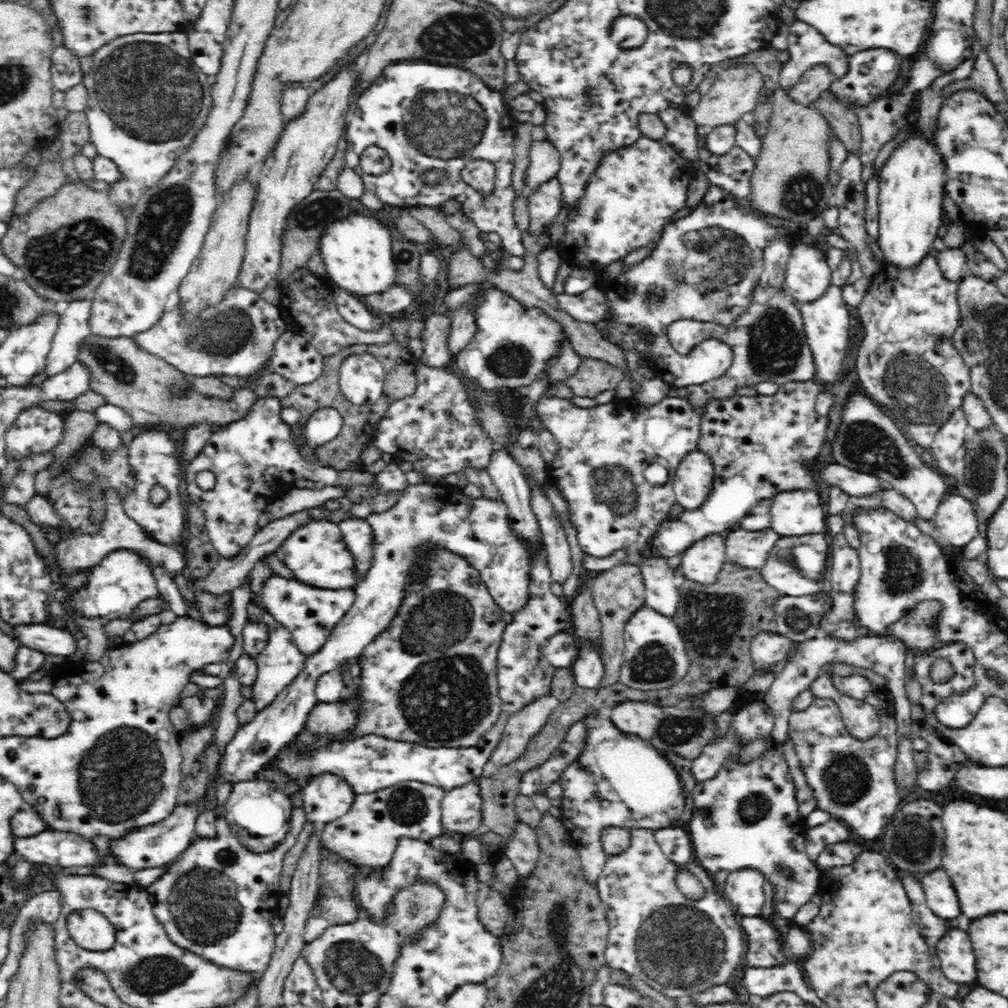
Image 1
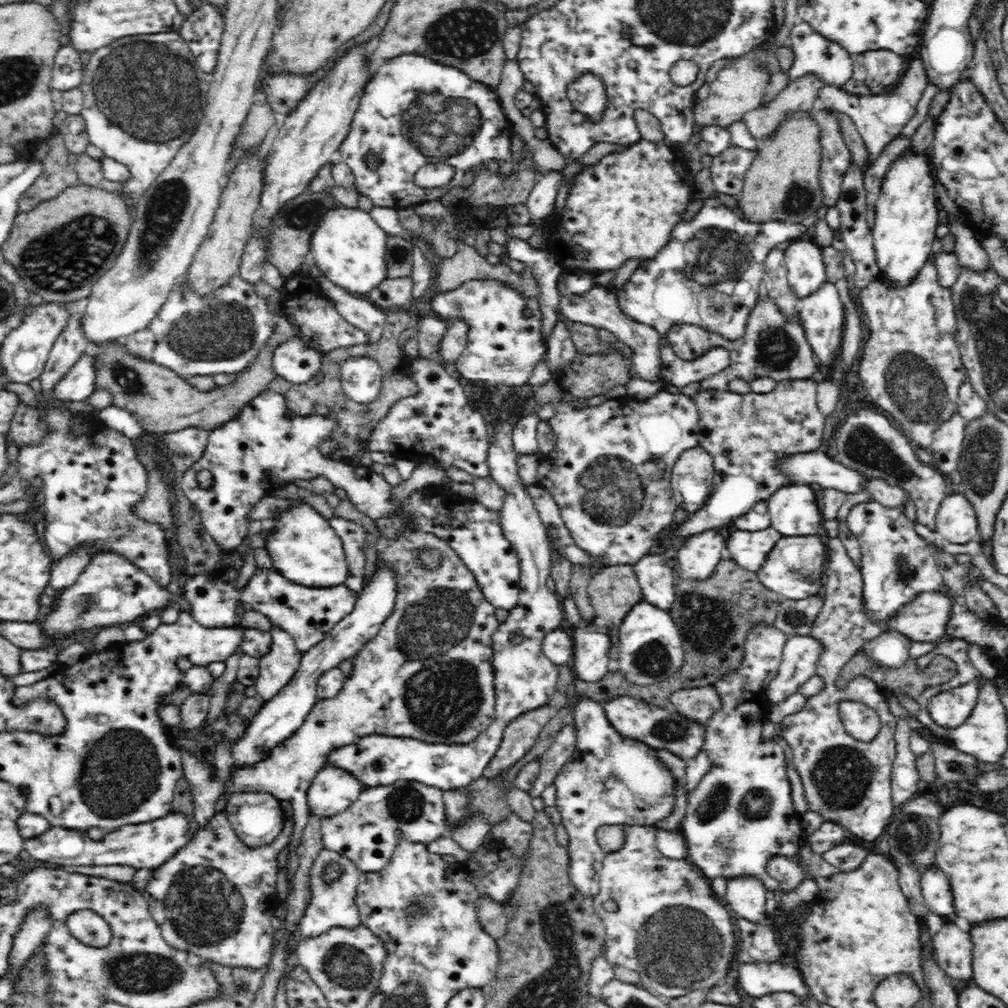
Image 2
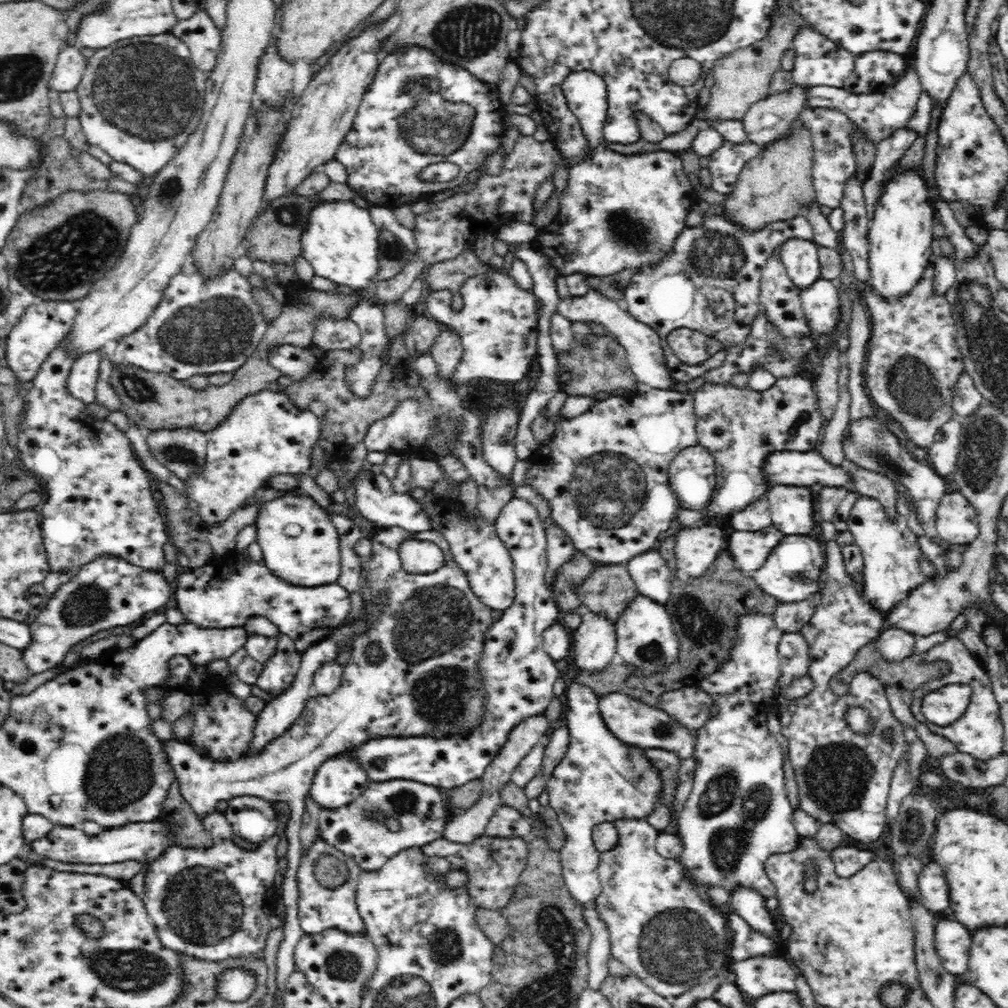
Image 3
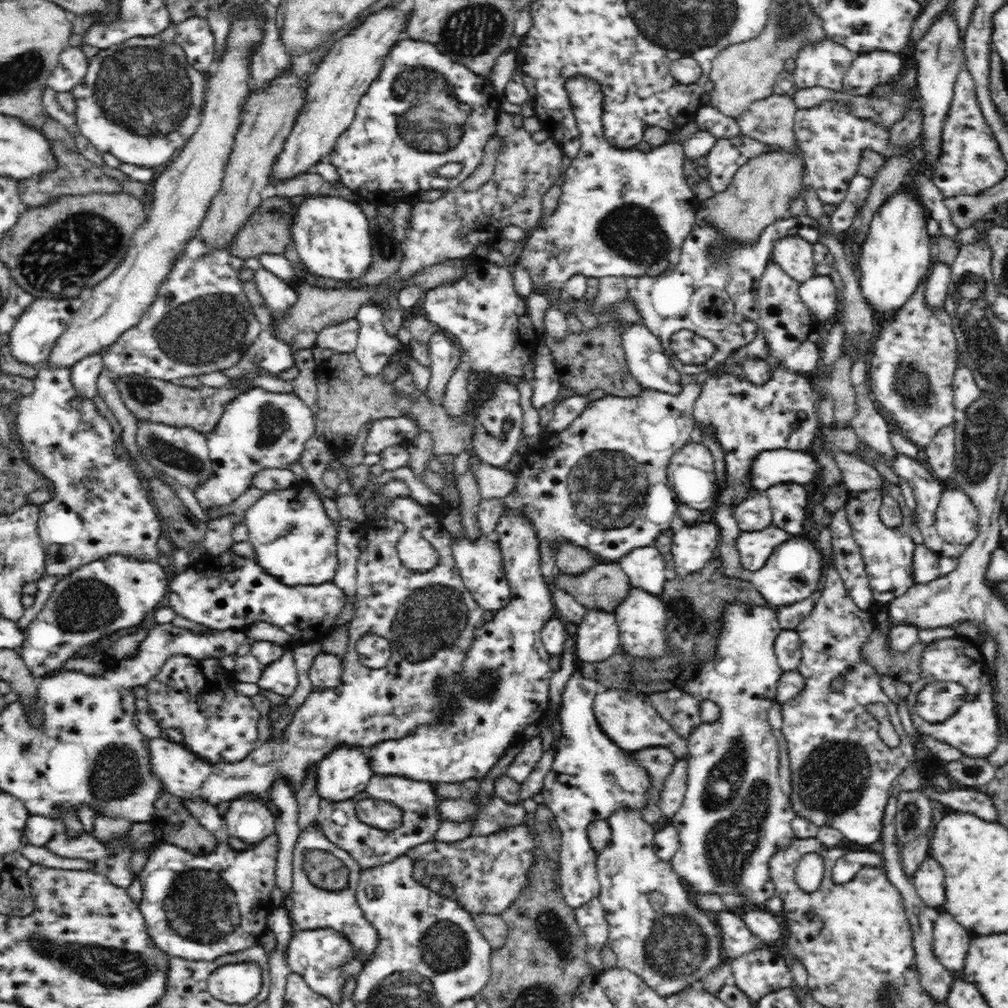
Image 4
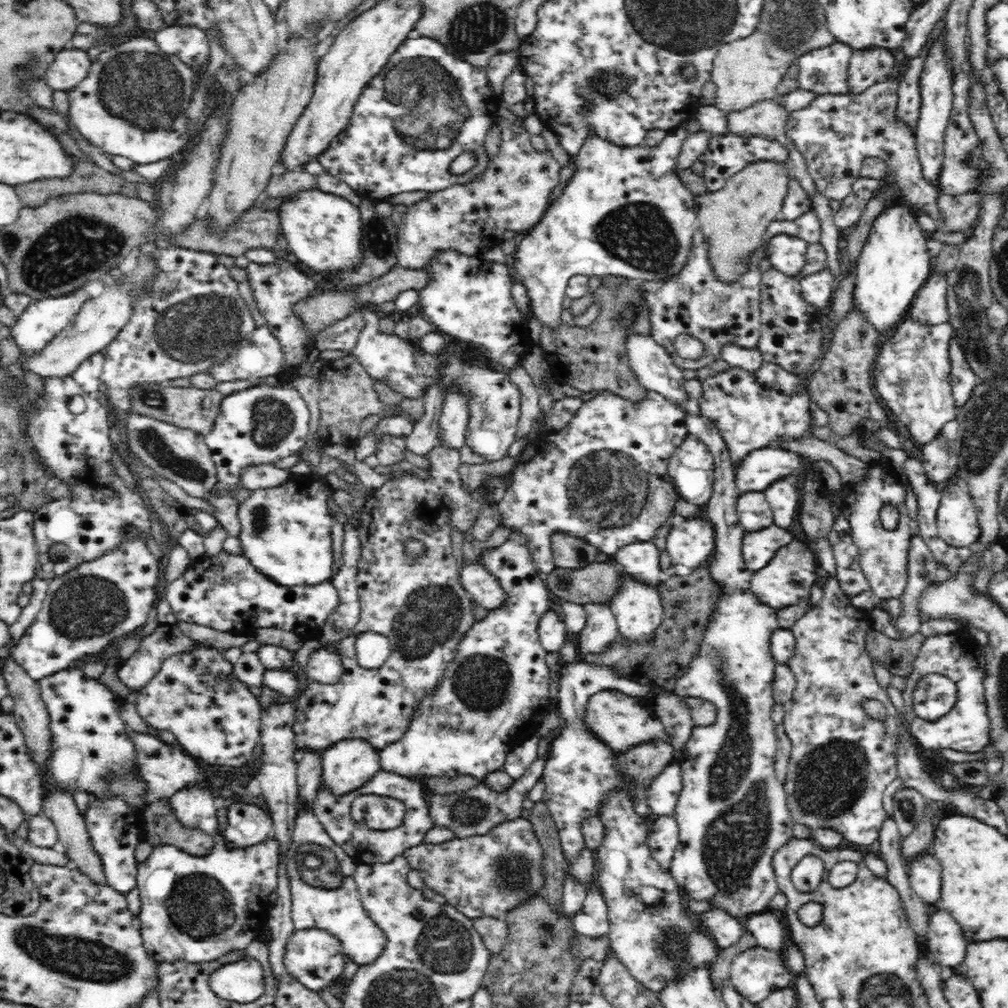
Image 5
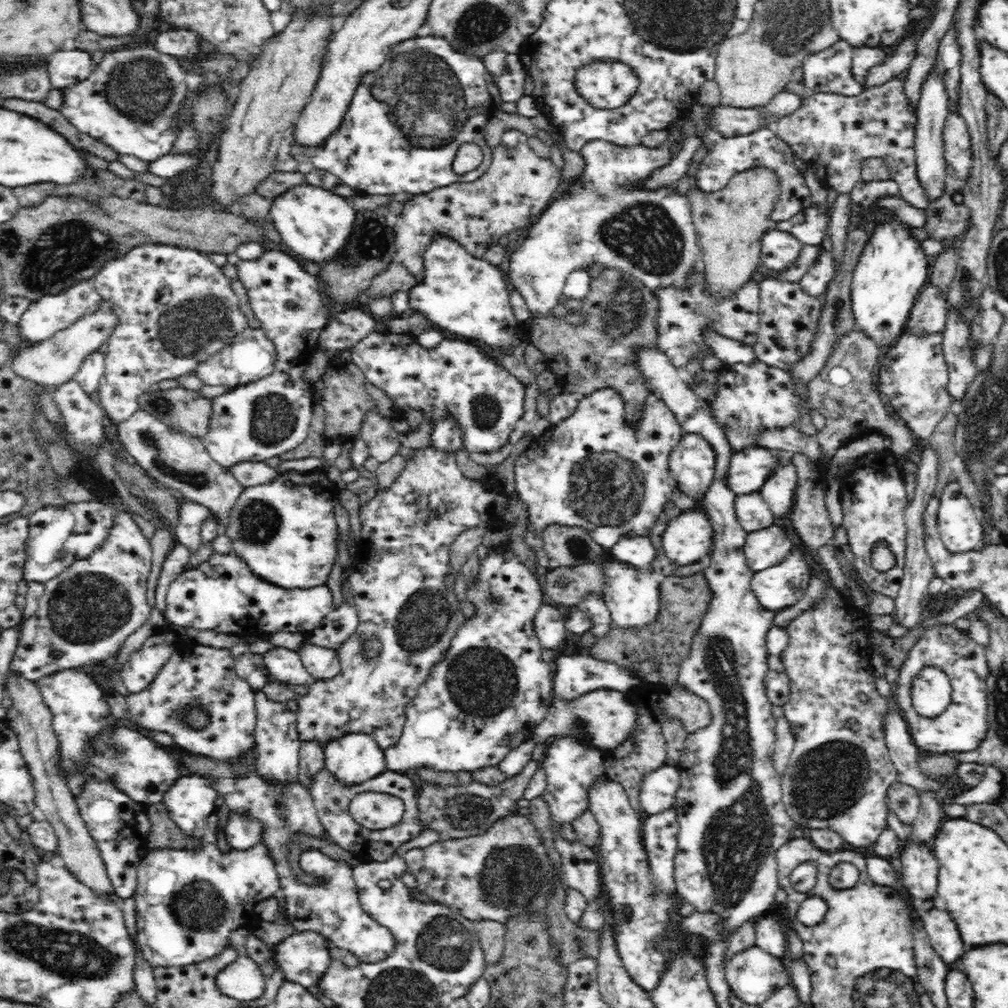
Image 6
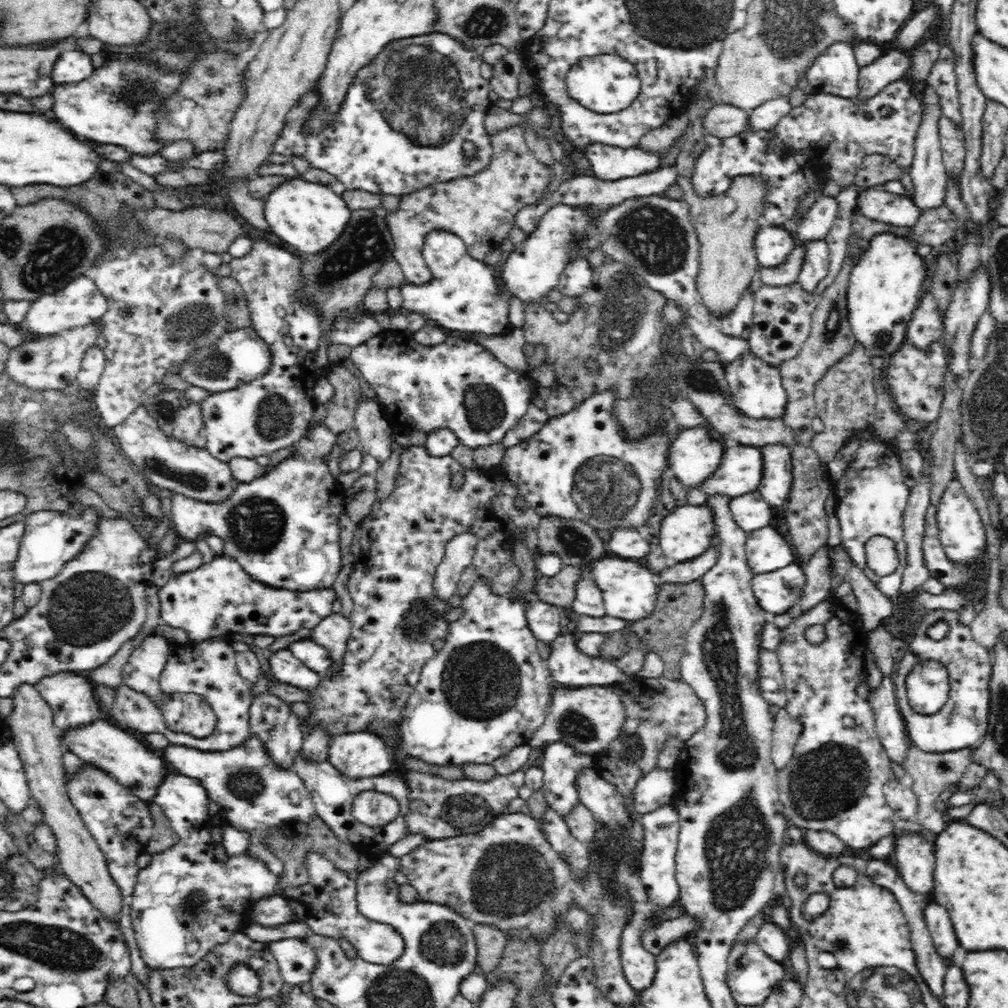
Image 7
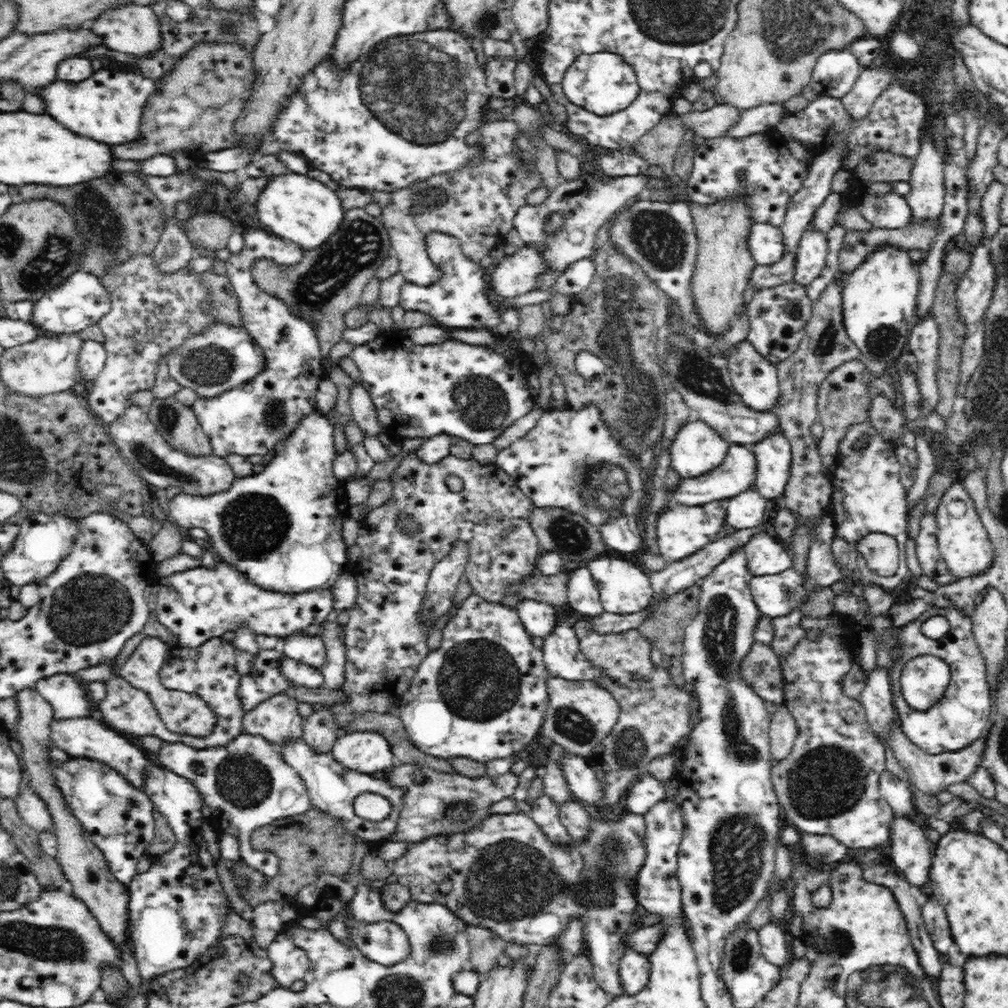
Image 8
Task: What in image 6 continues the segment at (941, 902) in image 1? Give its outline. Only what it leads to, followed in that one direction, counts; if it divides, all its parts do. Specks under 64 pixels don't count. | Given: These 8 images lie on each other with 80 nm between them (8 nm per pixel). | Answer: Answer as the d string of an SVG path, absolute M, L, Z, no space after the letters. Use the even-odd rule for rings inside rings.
M907 844L903 846L900 858L900 874L904 886L914 898L933 899L938 890L938 862L926 844Z

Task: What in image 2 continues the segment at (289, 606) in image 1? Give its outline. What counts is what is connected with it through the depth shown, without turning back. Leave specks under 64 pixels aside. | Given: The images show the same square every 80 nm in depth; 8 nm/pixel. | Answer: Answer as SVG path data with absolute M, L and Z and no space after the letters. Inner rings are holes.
M257 568L244 590L236 590L233 584L219 582L213 572L187 576L182 584L184 598L188 600L189 612L196 622L205 627L232 627L237 626L246 610L258 610L282 630L288 631L298 650L303 653L322 642L334 625L352 610L356 600L356 592L345 584L332 587L304 586L290 581L274 568Z

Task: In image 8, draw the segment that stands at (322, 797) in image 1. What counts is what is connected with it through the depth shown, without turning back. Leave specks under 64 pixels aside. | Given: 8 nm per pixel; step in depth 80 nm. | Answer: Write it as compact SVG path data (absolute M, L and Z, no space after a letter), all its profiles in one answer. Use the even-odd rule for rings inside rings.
M377 731L342 734L333 745L331 757L344 769L373 776L384 774L396 763L388 738Z

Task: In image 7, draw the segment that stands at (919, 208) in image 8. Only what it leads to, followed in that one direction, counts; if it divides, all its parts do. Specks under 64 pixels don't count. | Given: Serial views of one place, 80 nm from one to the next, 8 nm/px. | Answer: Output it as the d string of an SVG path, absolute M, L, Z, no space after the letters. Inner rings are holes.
M926 84L924 91L921 92L920 101L921 119L915 136L915 155L910 175L912 175L912 183L914 183L914 191L916 191L913 202L920 209L927 209L944 203L948 178L942 158L942 145L938 130L938 124L943 117L940 95L936 88Z

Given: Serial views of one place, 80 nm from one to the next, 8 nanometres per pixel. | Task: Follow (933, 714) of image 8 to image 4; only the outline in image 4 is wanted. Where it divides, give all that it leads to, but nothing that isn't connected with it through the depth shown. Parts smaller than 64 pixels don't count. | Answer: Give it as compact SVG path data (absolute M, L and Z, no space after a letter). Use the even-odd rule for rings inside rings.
M959 636L932 642L932 644L924 647L922 676L914 684L910 684L910 692L905 698L908 712L919 736L924 734L925 736L936 737L937 740L942 740L954 746L965 756L971 758L987 759L998 749L1003 728L1001 722L999 722L997 702L994 701L994 693L992 693L992 685L990 685L990 671L984 665L984 662L986 662L986 659L982 655L980 645L970 643ZM932 682L958 683L962 687L966 687L966 691L968 691L966 702L960 706L958 713L941 724L927 722L916 711L918 694Z

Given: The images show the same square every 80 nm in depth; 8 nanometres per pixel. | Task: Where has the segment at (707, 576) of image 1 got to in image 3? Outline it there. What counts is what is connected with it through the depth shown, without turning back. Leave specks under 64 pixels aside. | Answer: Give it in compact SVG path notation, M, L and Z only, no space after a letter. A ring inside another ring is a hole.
M716 525L683 527L676 531L674 546L676 566L691 577L698 578L708 572L716 558L727 548L722 528Z

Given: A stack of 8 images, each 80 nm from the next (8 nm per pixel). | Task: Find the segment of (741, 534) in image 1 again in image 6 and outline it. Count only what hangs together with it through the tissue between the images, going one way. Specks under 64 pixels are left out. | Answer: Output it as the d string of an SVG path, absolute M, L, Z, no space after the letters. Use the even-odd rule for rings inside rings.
M778 525L747 533L743 546L747 565L754 572L774 566L788 554L793 544Z

